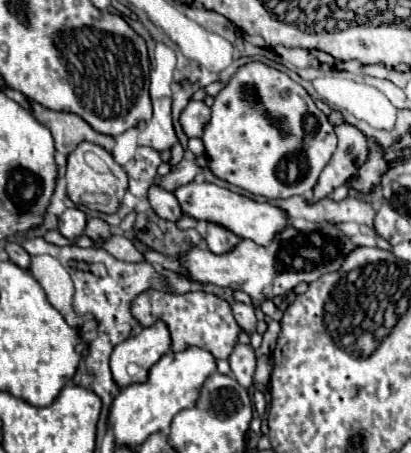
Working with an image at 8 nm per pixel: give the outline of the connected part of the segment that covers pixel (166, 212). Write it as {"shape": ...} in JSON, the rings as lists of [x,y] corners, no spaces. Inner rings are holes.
{"shape":[[[155,185],[149,187],[149,203],[159,217],[167,221],[179,221],[183,217],[181,205],[173,193],[165,193],[165,189],[157,189]]]}

